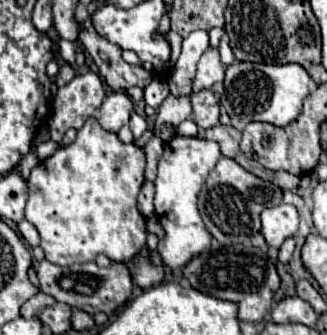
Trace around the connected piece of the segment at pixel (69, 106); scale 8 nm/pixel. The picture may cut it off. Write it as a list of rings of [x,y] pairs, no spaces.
[[[80,73],[68,85],[60,87],[52,101],[50,115],[50,137],[54,143],[62,145],[62,135],[66,129],[80,129],[84,121],[94,115],[94,111],[102,105],[106,91],[96,73]]]

